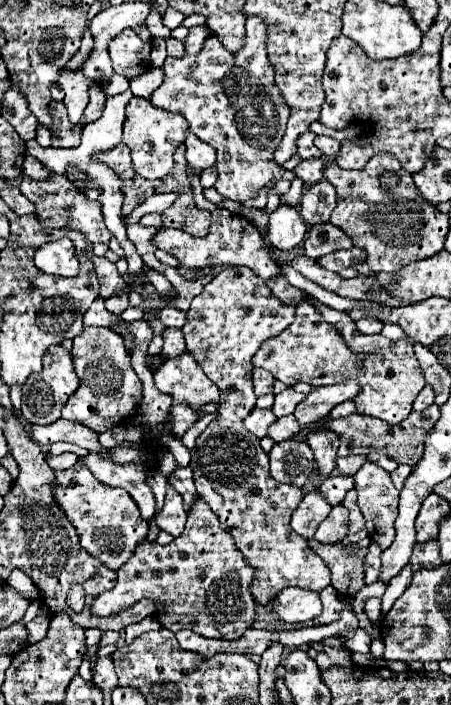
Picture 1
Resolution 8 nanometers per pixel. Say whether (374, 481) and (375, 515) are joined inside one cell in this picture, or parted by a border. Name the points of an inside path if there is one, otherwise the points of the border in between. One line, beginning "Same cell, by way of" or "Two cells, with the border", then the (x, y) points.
Same cell, by way of (373, 498)

